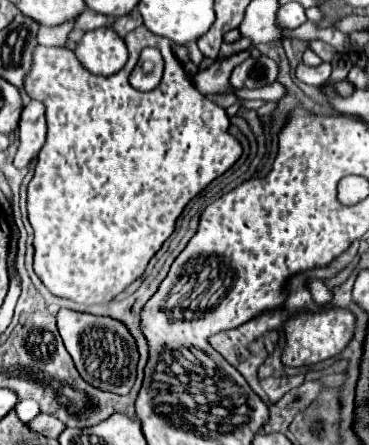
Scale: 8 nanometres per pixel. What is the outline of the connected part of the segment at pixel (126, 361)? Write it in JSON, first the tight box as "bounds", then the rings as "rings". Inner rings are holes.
{"bounds":[58,309,138,395],"rings":[[[70,309],[58,311],[58,331],[64,339],[68,353],[74,359],[78,373],[94,387],[118,395],[128,395],[136,381],[138,347],[128,327],[112,317],[98,317],[90,313],[78,313]]]}

